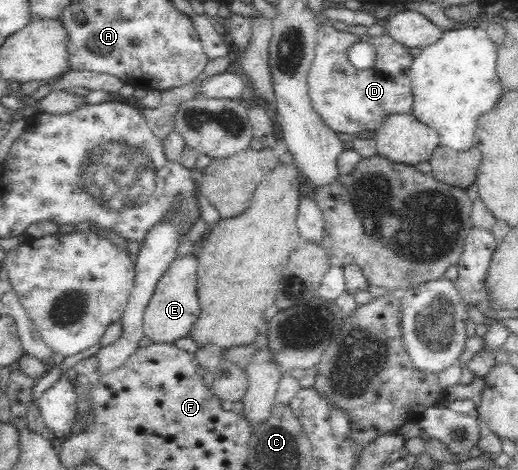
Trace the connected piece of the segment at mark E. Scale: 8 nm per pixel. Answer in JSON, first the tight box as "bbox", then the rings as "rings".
{"bbox":[142,252,200,344],"rings":[[[194,252],[179,255],[159,280],[155,295],[149,301],[144,313],[142,323],[144,336],[147,336],[152,343],[171,344],[177,339],[188,336],[189,330],[200,312],[199,301],[195,295],[197,269],[198,258]]]}

